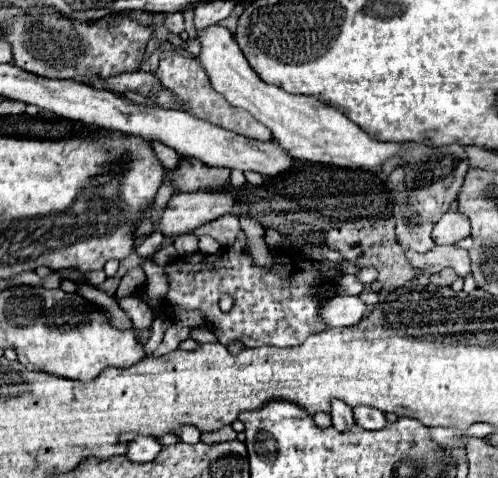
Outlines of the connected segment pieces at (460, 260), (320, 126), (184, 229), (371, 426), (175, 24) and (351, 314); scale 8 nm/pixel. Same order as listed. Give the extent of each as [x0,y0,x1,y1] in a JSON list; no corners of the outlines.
[[405,246,471,278],[197,24,405,170],[135,192,237,236],[353,406,387,430],[165,12,185,34],[319,296,369,326]]

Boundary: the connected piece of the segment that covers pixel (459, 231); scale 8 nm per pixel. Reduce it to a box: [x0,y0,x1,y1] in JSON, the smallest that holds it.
[433,210,471,244]

